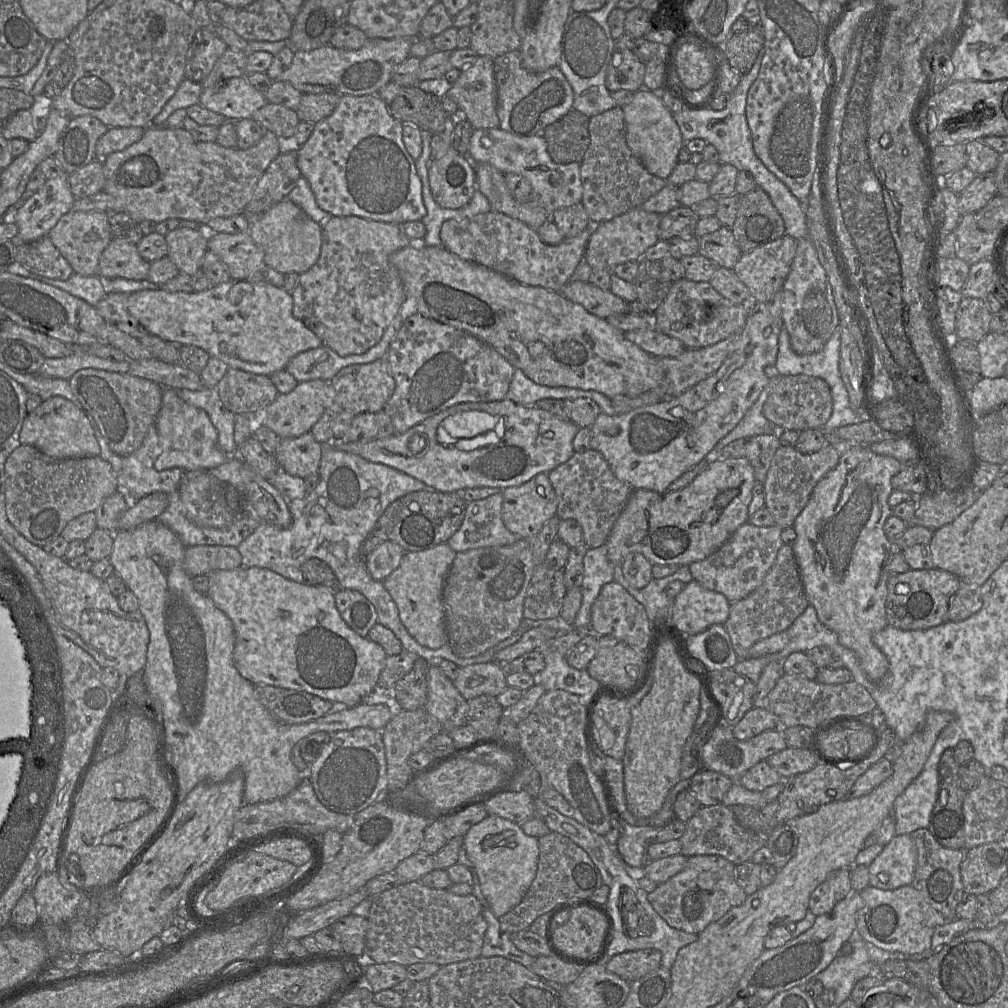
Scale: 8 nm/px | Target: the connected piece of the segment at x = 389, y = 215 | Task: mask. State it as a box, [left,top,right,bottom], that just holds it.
[297,94,427,226]

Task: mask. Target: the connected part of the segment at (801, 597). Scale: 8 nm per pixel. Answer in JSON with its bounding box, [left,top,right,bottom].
[724,544,809,659]

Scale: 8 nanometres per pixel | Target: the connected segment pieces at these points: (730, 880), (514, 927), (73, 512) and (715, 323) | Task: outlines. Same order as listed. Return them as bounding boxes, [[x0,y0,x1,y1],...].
[[648,855,747,934],[498,831,603,934],[5,444,120,547],[651,278,748,349]]

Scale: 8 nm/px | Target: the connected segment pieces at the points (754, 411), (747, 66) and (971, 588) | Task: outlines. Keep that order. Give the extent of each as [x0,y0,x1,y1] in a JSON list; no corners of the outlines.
[[708,382,777,461],[722,26,764,76],[948,583,983,622]]

